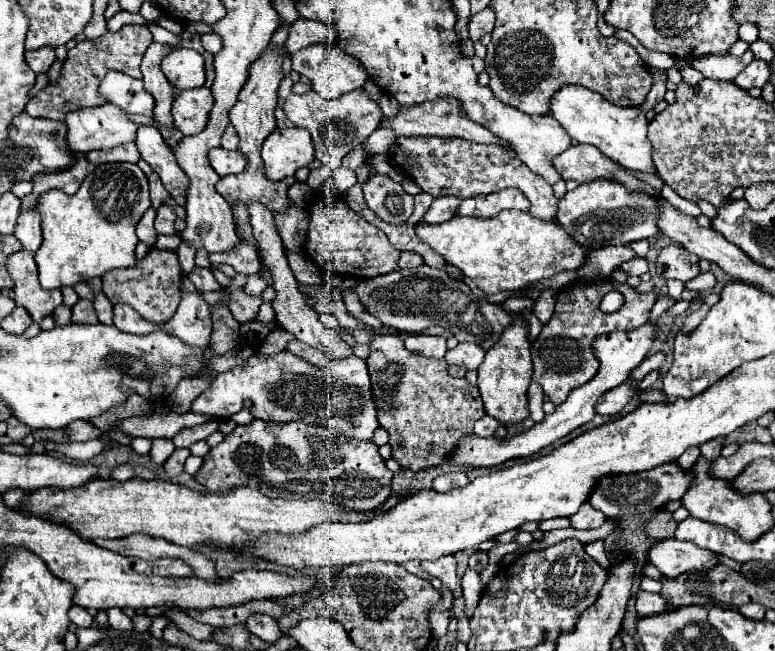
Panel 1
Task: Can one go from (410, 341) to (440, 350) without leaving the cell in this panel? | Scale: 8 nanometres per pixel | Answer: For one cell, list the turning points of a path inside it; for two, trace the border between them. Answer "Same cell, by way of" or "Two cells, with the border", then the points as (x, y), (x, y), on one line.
Same cell, by way of (425, 344)

